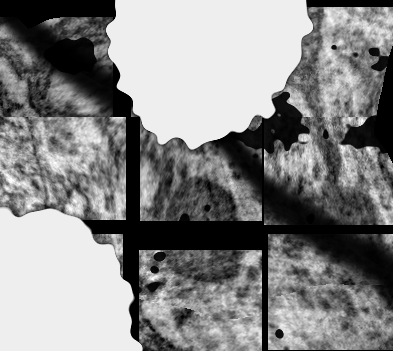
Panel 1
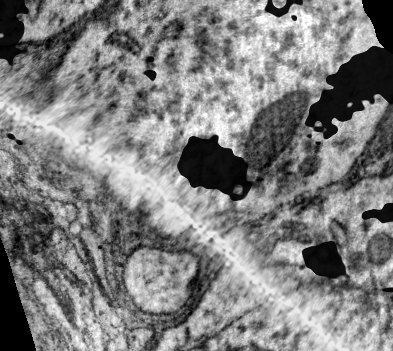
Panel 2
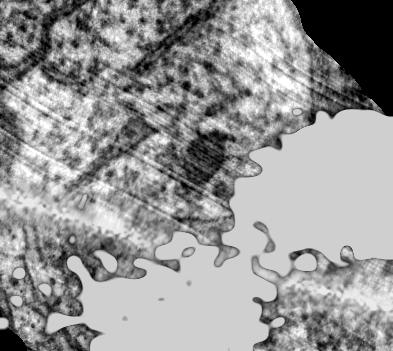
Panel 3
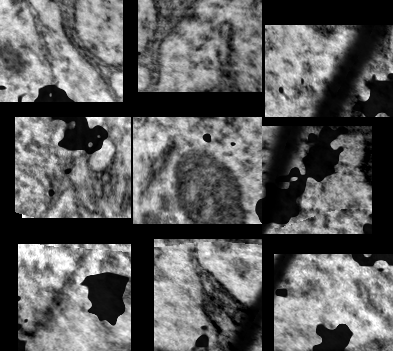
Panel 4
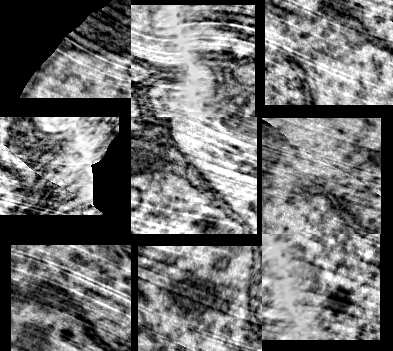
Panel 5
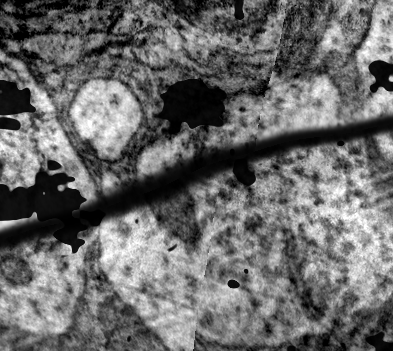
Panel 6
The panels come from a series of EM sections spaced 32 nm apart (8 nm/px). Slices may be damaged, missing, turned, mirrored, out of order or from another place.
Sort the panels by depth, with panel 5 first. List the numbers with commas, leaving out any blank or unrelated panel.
5, 3, 6, 2, 1, 4

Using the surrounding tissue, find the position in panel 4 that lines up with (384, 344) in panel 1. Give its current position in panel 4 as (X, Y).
(362, 345)

